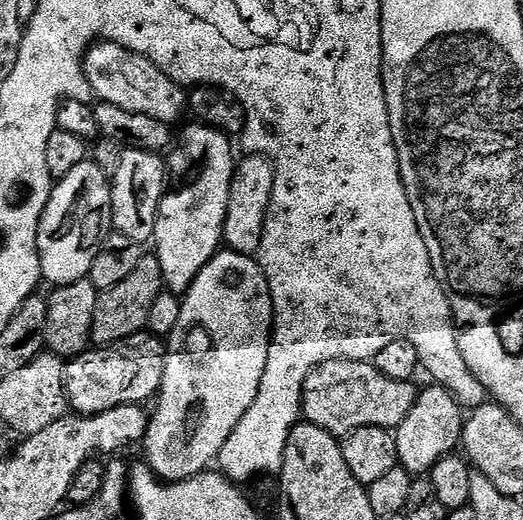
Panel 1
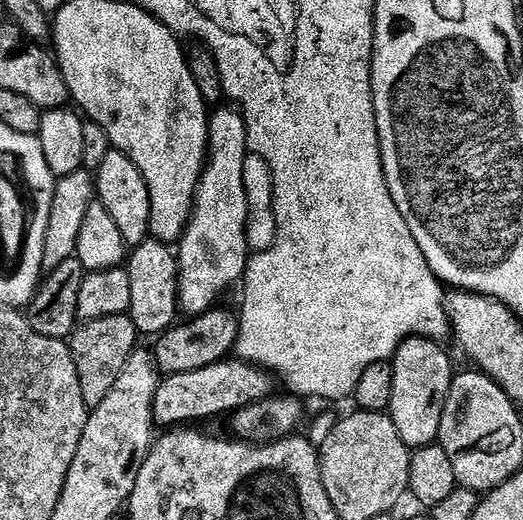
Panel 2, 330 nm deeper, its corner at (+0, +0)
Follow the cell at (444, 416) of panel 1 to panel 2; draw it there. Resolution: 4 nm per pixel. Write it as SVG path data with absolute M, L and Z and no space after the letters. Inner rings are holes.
M409 336L398 346L390 363L394 374L394 394L390 394L387 415L392 417L402 442L410 450L425 448L427 444L440 439L442 414L446 410L446 398L454 379L452 360L444 353L443 343L428 339L427 336Z

